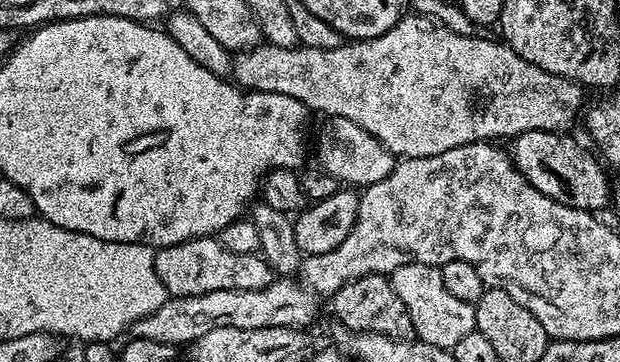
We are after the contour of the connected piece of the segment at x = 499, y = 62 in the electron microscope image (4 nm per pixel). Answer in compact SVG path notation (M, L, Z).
M403 16L384 35L363 41L347 40L340 47L308 49L295 47L281 49L269 43L259 43L252 49L239 52L232 61L232 77L241 88L255 93L279 93L300 99L307 110L314 109L326 117L352 119L368 135L376 135L395 158L431 157L452 147L464 147L477 141L497 142L497 137L513 139L524 131L569 130L574 120L583 112L583 86L575 81L552 75L520 59L512 47L501 40L489 41L475 35L456 35L429 17Z

